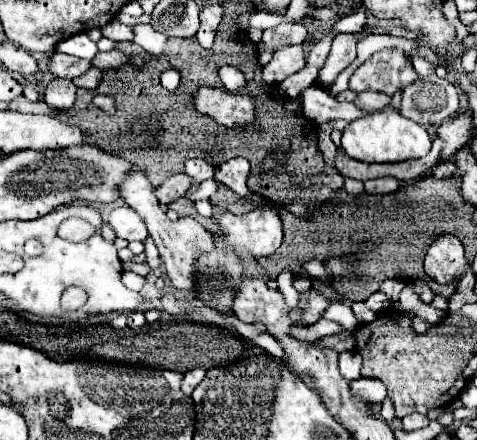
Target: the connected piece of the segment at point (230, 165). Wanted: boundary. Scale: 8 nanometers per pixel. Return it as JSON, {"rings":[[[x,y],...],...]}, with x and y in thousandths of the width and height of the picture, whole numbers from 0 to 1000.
{"rings":[[[488,359],[463,373],[451,384],[455,411],[472,418],[501,443],[528,445],[528,434],[516,418],[516,407],[524,389],[524,373],[514,359]]]}

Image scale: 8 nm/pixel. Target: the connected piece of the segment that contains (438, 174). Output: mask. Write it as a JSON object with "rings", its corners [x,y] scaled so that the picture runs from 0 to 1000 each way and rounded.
{"rings":[[[945,364],[941,368],[925,368],[908,386],[908,405],[945,405],[950,391],[954,391],[954,373]]]}

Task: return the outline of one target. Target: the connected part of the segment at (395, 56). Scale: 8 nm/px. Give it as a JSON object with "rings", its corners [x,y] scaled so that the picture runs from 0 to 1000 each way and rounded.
{"rings":[[[803,109],[769,132],[736,173],[732,200],[740,209],[803,209],[824,218],[828,209],[845,205],[857,186],[874,182],[874,164],[866,159],[862,141],[845,127],[845,118],[824,109]]]}

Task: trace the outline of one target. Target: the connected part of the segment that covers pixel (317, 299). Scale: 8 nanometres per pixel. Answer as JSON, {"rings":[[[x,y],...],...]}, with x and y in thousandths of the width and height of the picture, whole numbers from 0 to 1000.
{"rings":[[[648,659],[644,668],[631,668],[631,682],[627,682],[627,700],[635,705],[635,723],[631,727],[639,736],[660,736],[690,691],[694,691],[694,682],[677,677],[660,659]]]}

